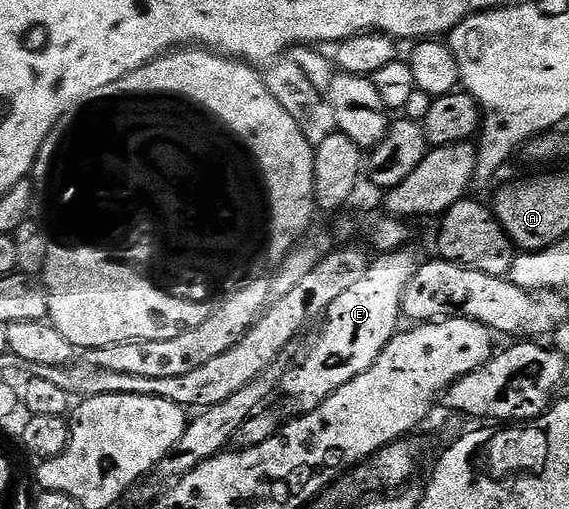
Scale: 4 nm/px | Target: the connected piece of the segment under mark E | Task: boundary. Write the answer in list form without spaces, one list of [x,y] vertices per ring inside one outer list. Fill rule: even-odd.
[[[403,247],[394,253],[375,256],[370,269],[364,271],[364,279],[357,281],[330,305],[321,322],[322,330],[302,365],[283,372],[280,393],[298,408],[299,414],[311,413],[328,399],[328,395],[340,391],[344,383],[352,383],[356,375],[364,375],[364,371],[376,363],[394,334],[399,332],[398,321],[403,320],[402,300],[420,264],[419,258],[414,258],[409,251]]]

